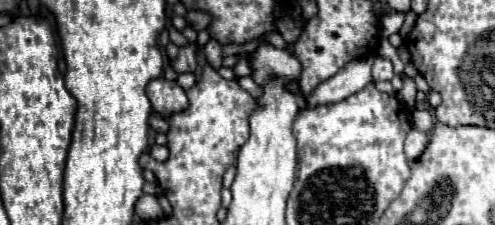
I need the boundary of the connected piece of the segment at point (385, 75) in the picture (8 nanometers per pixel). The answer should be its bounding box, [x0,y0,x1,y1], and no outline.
[373,55,393,81]

